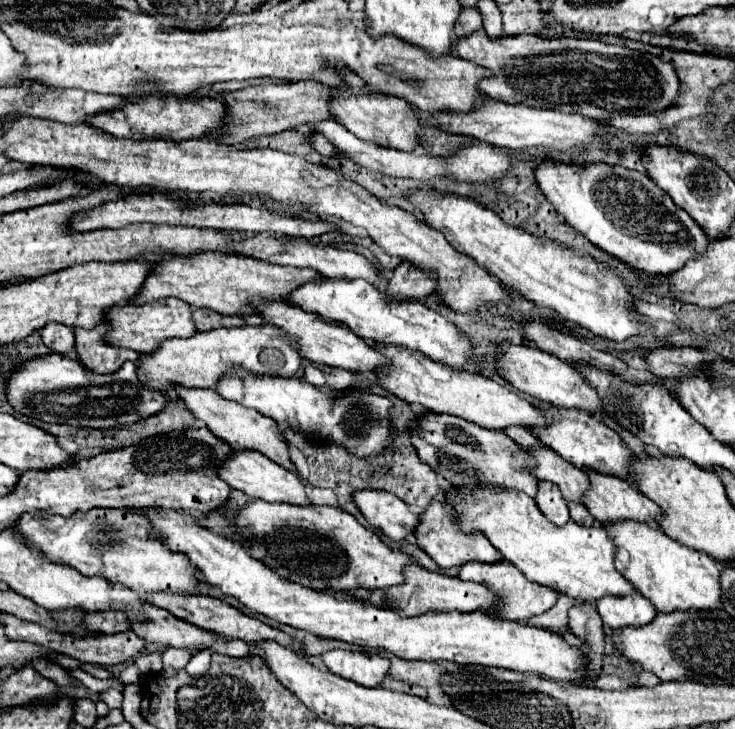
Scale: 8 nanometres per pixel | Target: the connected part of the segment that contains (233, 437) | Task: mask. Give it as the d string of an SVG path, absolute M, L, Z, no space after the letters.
M180 384L172 386L170 392L174 392L180 400L184 400L184 404L188 406L190 414L196 420L202 420L206 424L206 428L210 432L214 432L214 436L222 438L224 442L228 442L232 448L242 448L242 450L256 450L262 452L264 456L268 456L272 462L288 468L288 470L296 470L294 464L290 462L288 456L288 446L278 430L278 424L258 412L254 412L252 408L244 408L238 402L230 402L226 398L222 398L216 390L204 390L204 388L184 388Z

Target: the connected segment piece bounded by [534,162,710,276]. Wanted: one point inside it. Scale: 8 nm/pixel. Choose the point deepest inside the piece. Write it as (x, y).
(622, 211)

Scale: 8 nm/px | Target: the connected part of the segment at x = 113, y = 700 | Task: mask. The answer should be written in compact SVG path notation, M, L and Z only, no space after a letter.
M110 688L100 694L100 700L104 700L108 704L108 708L120 708L122 706L122 692Z

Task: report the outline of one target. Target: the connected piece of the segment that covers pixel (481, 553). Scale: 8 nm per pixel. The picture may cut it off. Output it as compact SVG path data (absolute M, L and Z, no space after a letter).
M434 500L426 508L426 512L420 516L420 526L416 528L416 538L418 538L418 546L440 568L462 566L464 562L470 562L470 560L488 562L488 564L496 564L496 562L504 560L504 556L496 548L492 548L490 540L486 540L486 536L482 536L482 532L468 532L468 534L462 532L458 518L452 514L452 508L446 502L440 502L440 500Z

